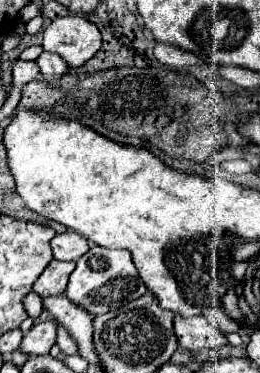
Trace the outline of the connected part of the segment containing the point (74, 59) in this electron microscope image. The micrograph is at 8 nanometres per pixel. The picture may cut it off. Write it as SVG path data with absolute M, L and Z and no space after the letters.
M80 16L56 18L44 30L42 48L54 52L66 60L70 68L86 64L102 46L102 34L98 26Z

